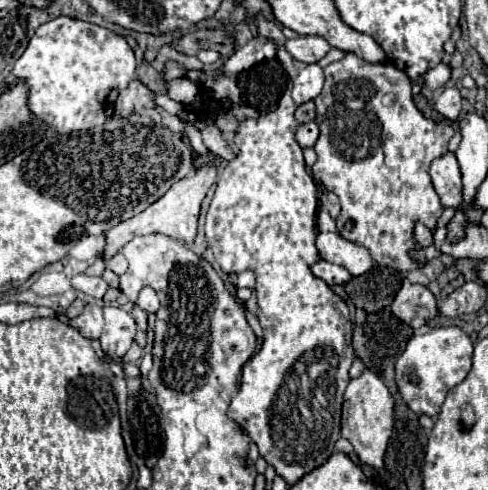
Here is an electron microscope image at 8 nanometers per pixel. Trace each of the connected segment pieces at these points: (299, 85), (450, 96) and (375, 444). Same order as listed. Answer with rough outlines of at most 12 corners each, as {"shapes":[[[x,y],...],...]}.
{"shapes":[[[308,64],[294,80],[296,106],[314,100],[324,86],[324,72]],[[446,88],[436,110],[456,120],[462,112],[462,96],[458,88]],[[366,370],[344,392],[342,436],[384,466],[394,434],[388,386]]]}

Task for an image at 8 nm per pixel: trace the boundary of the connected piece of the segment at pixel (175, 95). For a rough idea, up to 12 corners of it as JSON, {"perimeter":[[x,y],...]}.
{"perimeter":[[174,78],[168,96],[192,106],[200,96],[200,86],[188,78]]}

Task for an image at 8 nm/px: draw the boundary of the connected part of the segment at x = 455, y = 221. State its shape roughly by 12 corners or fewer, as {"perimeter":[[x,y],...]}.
{"perimeter":[[462,210],[448,222],[448,238],[462,238],[468,222]]}

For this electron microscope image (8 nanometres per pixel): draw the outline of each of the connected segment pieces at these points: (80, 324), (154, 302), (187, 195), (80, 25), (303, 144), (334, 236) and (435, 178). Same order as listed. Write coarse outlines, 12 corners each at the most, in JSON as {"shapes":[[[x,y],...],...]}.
{"shapes":[[[90,304],[84,312],[70,320],[84,338],[94,340],[102,334],[102,324],[96,324],[96,312]],[[150,286],[140,290],[136,304],[146,312],[158,312],[158,294]],[[206,164],[158,202],[106,232],[106,258],[138,234],[190,246],[200,204],[216,184]],[[60,16],[12,70],[52,130],[92,130],[136,78],[122,36]],[[316,122],[298,126],[296,142],[312,148],[320,136]],[[320,232],[322,260],[362,276],[372,268],[370,252],[338,232]],[[454,154],[436,158],[430,178],[444,208],[462,204]]]}

